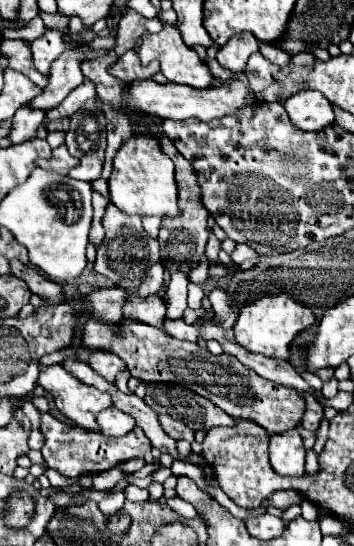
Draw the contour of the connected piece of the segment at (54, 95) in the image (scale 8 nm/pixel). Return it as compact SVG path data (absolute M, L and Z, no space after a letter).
M65 51L57 61L53 61L53 65L49 69L47 87L41 91L41 95L37 95L33 101L29 101L29 107L41 109L43 113L47 113L55 105L59 105L69 95L69 91L73 91L83 81L83 73L79 69L79 63L85 57L97 57L97 55L101 55L101 53L87 53L85 55L85 53Z

